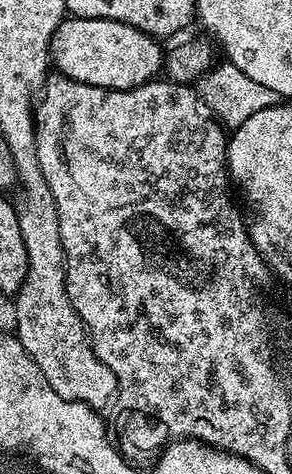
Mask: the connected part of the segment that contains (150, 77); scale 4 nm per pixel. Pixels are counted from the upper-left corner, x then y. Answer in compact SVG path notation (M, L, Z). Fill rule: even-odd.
M69 16L55 28L55 36L51 36L49 56L60 77L108 90L130 90L154 81L162 73L161 46L147 32L119 20Z

